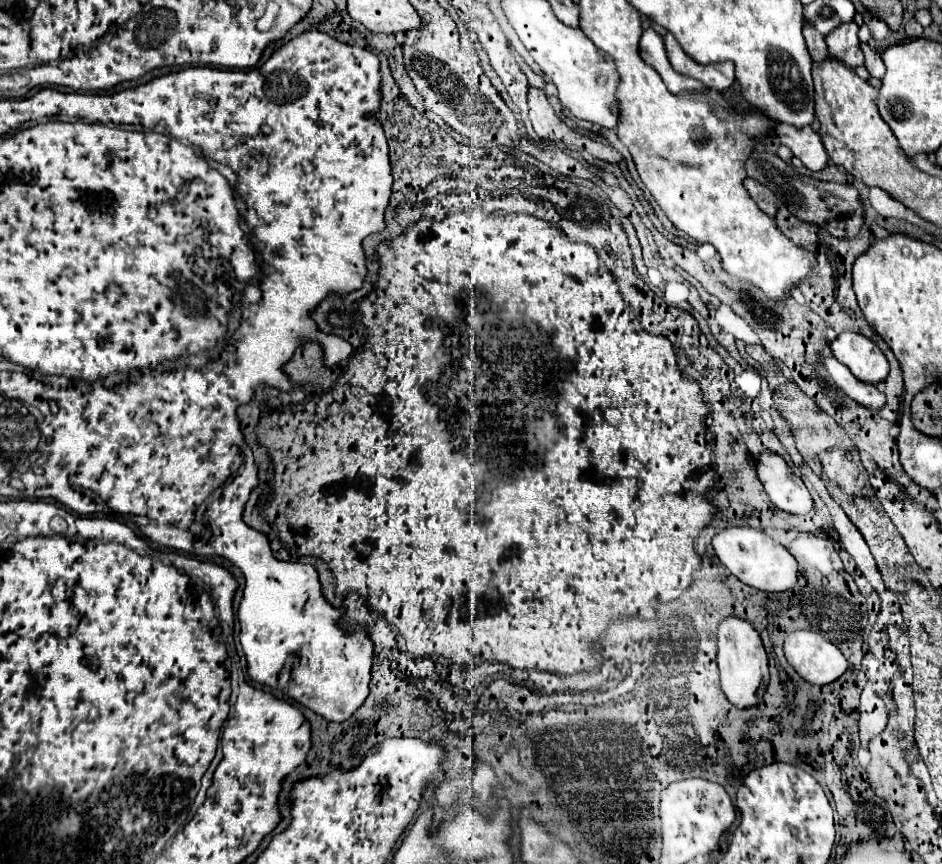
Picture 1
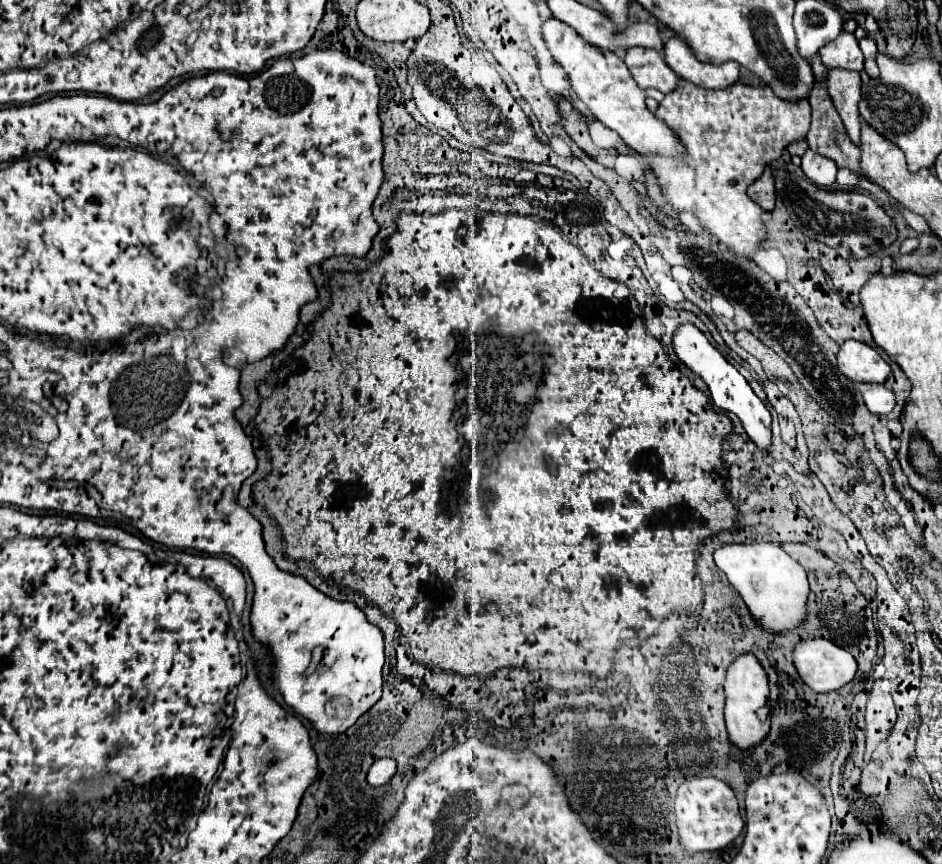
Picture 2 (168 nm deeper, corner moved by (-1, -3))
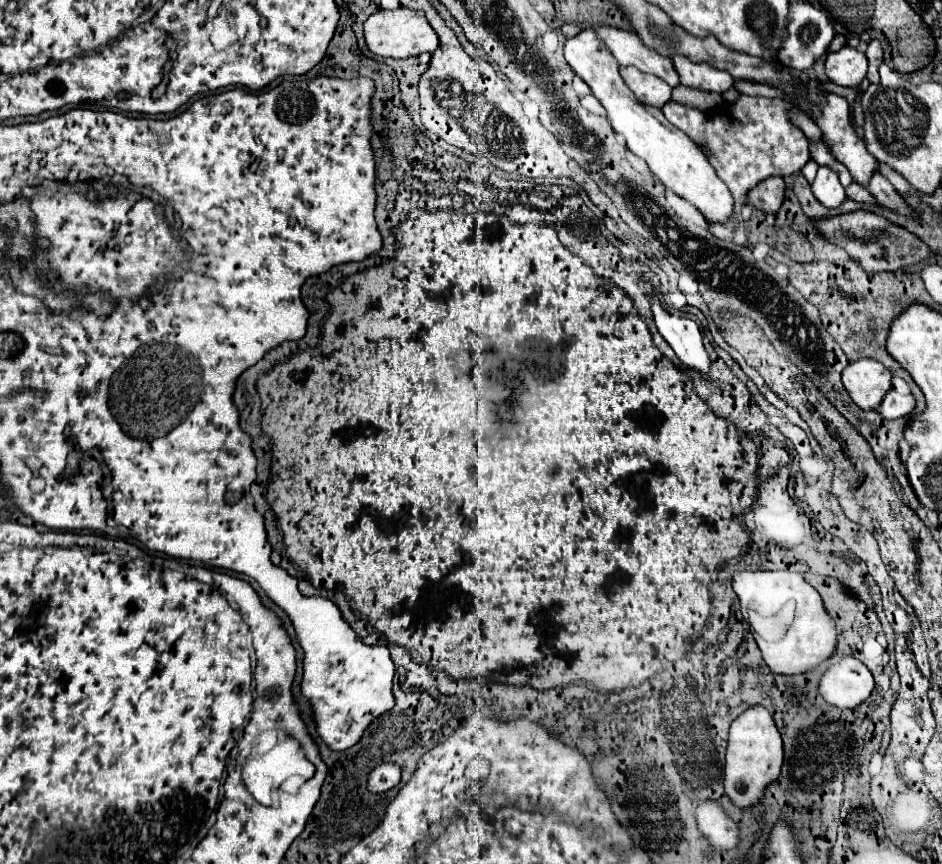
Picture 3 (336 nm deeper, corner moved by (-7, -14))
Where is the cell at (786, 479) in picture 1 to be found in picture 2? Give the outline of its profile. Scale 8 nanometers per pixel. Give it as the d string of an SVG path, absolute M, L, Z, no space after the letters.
M682 325L678 329L678 333L674 335L674 351L682 363L686 363L694 373L698 373L708 383L712 403L716 407L720 407L722 411L730 411L730 413L738 415L748 437L752 439L752 443L758 449L762 449L762 451L770 449L770 445L772 445L772 441L770 441L770 437L772 437L770 435L770 423L772 423L770 409L758 399L758 395L748 385L748 381L736 371L736 367L732 367L720 355L720 351L710 345L710 341L704 337L704 333L700 329L696 329L694 325Z

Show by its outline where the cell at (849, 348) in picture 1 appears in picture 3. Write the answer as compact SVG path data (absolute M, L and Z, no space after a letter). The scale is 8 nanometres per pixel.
M872 358L850 362L842 372L842 384L854 404L862 410L876 410L890 390L892 374L884 364Z

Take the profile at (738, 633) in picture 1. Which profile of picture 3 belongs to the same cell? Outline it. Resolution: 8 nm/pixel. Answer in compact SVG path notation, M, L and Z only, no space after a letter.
M754 706L738 716L730 726L726 766L724 766L724 792L734 802L734 806L750 808L758 804L764 796L766 786L778 780L780 768L784 762L782 738L776 730L776 724L766 708Z

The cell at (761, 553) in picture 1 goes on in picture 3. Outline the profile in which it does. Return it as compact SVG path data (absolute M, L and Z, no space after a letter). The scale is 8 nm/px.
M746 570L734 574L732 586L740 598L744 622L750 624L750 632L774 674L804 674L836 654L836 624L824 610L820 594L800 574Z

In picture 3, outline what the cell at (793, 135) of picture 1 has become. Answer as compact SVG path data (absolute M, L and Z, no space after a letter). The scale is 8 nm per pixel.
M826 166L818 168L818 176L812 184L812 192L814 192L816 200L820 204L824 204L826 208L840 208L842 202L846 200L846 194L844 194L844 188L842 188L838 176Z

